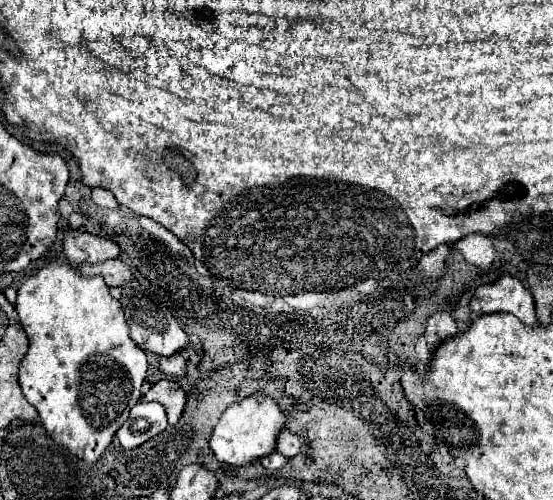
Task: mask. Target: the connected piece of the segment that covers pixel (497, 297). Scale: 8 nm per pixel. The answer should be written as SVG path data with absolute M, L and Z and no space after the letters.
M504 275L496 283L478 287L470 301L472 315L490 315L490 313L510 313L516 315L526 327L536 325L534 299L524 285L512 277Z

